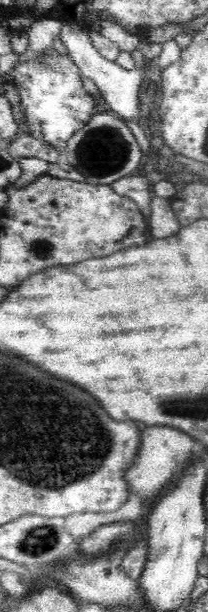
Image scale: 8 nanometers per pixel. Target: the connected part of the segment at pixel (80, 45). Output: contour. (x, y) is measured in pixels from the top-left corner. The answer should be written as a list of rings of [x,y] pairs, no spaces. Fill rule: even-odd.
[[[63,22],[59,36],[73,62],[77,64],[77,68],[81,68],[83,75],[95,82],[100,91],[100,97],[105,100],[109,108],[113,111],[113,114],[131,121],[134,119],[139,121],[140,105],[143,102],[139,99],[139,88],[146,77],[144,71],[139,67],[129,70],[124,69],[116,62],[107,60],[101,56],[101,53],[93,46],[89,32],[83,28],[83,24]]]

